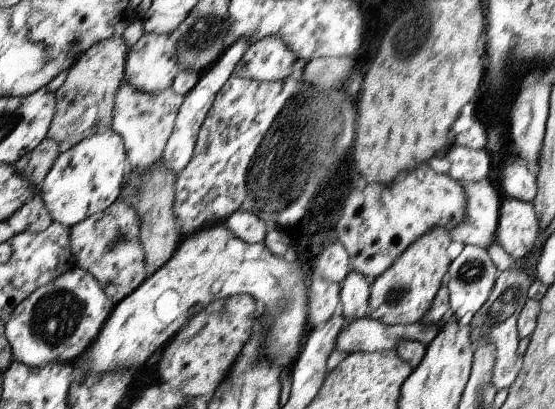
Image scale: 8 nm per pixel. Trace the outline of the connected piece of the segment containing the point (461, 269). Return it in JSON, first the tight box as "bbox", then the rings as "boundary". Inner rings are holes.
{"bbox":[447,245,499,319],"boundary":[[[465,245],[459,256],[451,261],[447,274],[450,298],[449,314],[453,314],[455,319],[459,319],[467,312],[476,313],[489,298],[489,293],[492,291],[498,275],[499,272],[486,248]]]}

